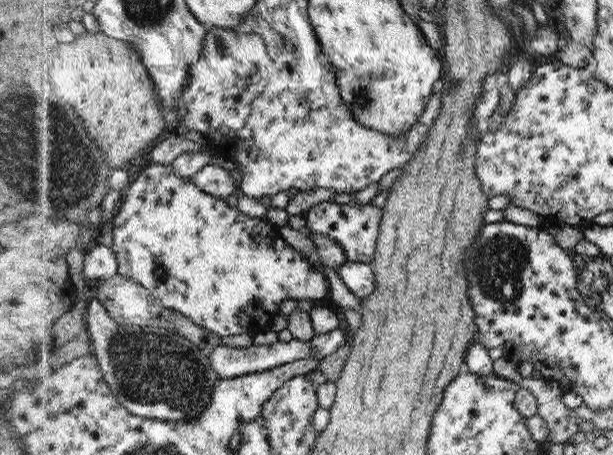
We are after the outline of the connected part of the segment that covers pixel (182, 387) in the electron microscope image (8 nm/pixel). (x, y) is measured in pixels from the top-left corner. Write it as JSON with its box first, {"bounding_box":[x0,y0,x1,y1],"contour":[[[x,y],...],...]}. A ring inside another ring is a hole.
{"bounding_box":[88,325,222,421],"contour":[[[121,325],[119,327],[88,327],[90,334],[94,341],[94,354],[98,357],[106,378],[111,384],[111,389],[118,394],[119,401],[131,410],[131,413],[139,414],[141,417],[150,417],[155,420],[163,421],[195,421],[198,417],[204,415],[208,410],[212,399],[214,398],[214,391],[217,384],[222,379],[219,372],[213,367],[210,353],[187,339],[175,330],[167,329],[165,327],[141,327],[139,325]]]}

